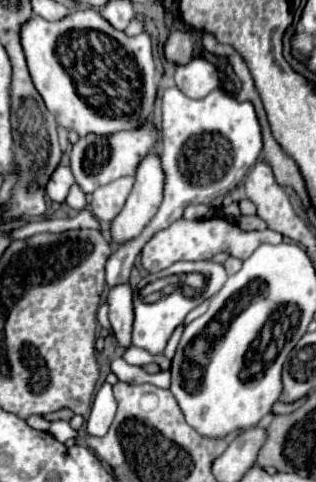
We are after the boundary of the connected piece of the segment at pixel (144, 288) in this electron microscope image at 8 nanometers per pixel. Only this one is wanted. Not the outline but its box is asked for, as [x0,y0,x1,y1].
[134,260,228,354]

